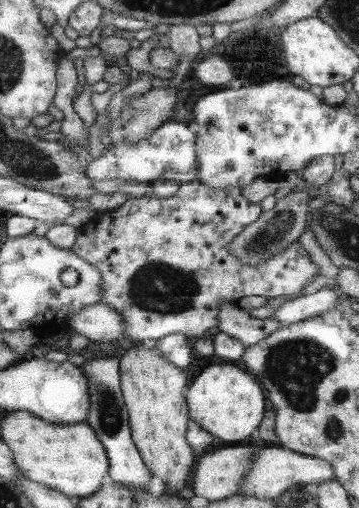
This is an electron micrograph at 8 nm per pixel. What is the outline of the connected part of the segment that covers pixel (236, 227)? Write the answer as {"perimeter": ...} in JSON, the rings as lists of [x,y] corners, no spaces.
{"perimeter":[[[197,179],[183,183],[174,197],[131,197],[120,209],[100,213],[91,223],[79,229],[80,235],[73,250],[96,264],[100,273],[104,274],[102,302],[118,308],[118,312],[126,318],[126,338],[153,344],[176,333],[201,337],[219,325],[222,303],[238,303],[251,296],[277,298],[296,295],[298,298],[305,287],[321,275],[320,265],[312,261],[310,253],[299,240],[284,254],[264,264],[247,264],[236,256],[232,251],[236,237],[244,234],[264,213],[261,205],[244,195],[243,189],[213,189]]]}

